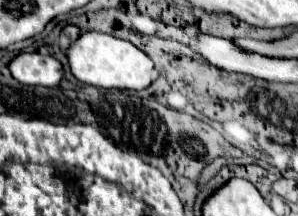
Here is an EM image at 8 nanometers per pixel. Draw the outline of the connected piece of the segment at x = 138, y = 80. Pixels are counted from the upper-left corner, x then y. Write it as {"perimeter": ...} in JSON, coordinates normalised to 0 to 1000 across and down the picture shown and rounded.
{"perimeter":[[[295,144],[275,153],[221,236],[228,255],[228,301],[242,347],[289,394],[342,403],[342,412],[490,412],[510,384],[510,319],[517,292],[510,273],[477,245],[463,218],[450,218],[430,190],[409,190],[396,171],[329,153],[329,144]]]}

